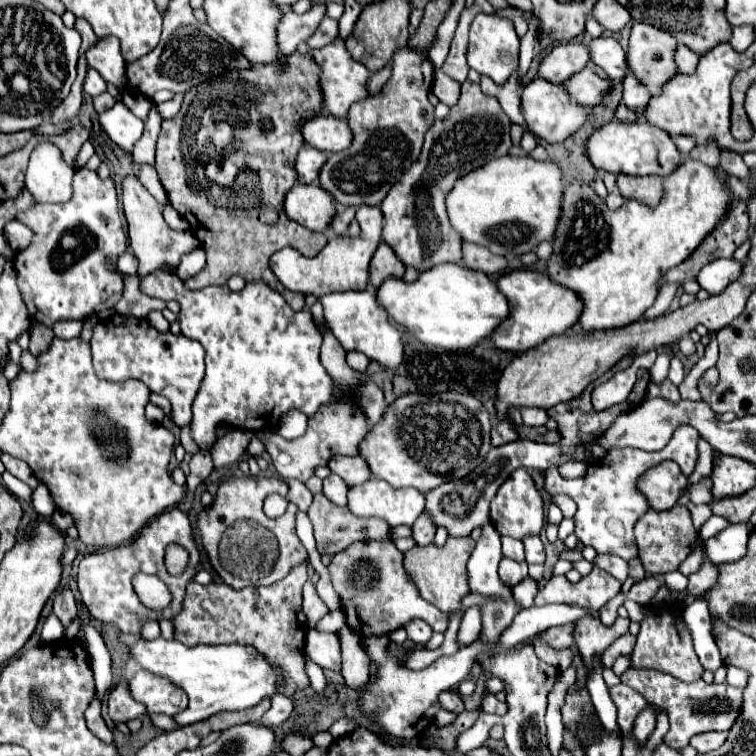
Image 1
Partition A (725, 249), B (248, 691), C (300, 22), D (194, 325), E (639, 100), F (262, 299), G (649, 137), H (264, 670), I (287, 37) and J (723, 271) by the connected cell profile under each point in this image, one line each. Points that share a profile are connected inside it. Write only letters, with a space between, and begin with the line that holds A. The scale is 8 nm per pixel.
A
B H
C I
D F
E
G
J

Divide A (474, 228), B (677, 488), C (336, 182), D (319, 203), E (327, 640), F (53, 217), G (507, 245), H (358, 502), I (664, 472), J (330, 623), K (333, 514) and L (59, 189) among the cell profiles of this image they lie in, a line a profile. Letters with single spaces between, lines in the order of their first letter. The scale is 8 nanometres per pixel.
A G
B I
C
D
E
F
H
J
K
L

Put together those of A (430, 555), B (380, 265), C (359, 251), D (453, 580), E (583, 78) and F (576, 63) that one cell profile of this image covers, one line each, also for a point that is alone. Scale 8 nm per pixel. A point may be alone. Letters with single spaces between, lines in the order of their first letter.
A D
B
C
E
F

